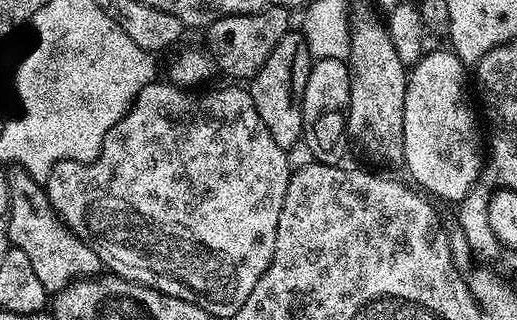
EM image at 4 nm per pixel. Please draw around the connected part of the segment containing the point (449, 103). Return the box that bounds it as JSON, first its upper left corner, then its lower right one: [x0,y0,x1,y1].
[403,51,483,202]

